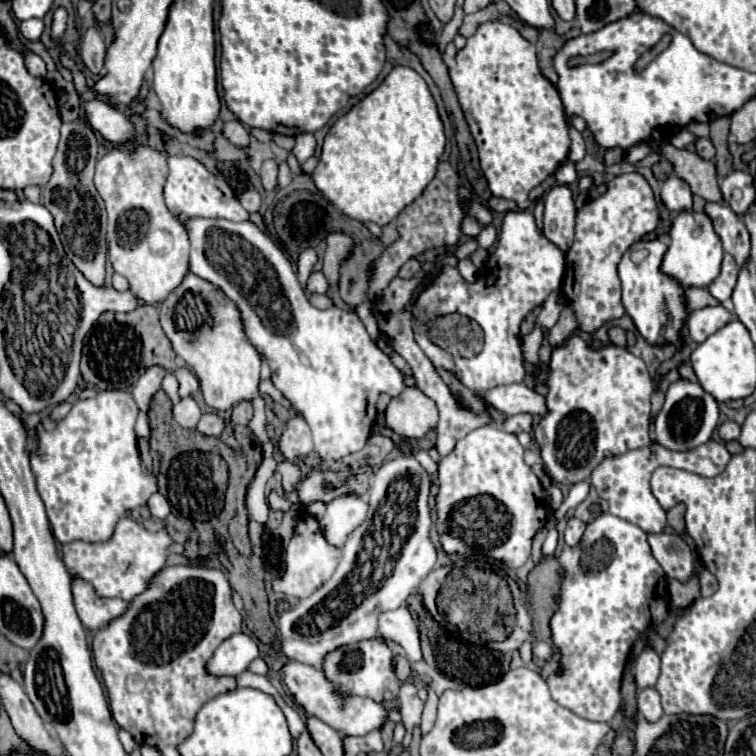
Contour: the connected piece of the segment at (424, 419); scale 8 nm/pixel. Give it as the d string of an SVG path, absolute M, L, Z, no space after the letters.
M409 385L401 391L401 395L393 397L389 407L387 407L387 427L391 427L393 431L397 431L403 437L423 437L427 431L431 431L437 425L439 419L439 411L435 409L435 401L431 401L417 385Z

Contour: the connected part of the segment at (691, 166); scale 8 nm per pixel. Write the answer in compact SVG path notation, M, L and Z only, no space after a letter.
M663 141L661 145L663 157L673 163L677 175L689 183L695 195L701 195L711 203L723 203L723 195L717 185L717 167L713 161L701 159L697 153L691 153L687 149L675 149L667 141Z

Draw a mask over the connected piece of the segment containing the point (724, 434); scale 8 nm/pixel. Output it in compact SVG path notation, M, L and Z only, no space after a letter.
M725 421L723 425L719 425L719 437L723 443L729 443L733 439L737 439L741 433L741 427L735 421Z

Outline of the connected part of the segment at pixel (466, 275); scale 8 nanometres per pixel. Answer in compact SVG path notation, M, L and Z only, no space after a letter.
M465 259L465 261L459 261L457 265L461 277L467 281L467 283L473 283L477 279L477 267L471 263L471 259Z

